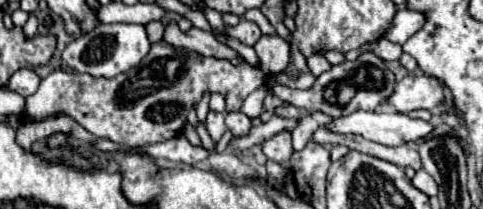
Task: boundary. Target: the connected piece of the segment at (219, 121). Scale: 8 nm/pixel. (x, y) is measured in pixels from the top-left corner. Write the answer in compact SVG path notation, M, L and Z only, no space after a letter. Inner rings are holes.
M209 111L209 115L207 115L207 131L209 131L209 135L211 135L211 139L217 143L219 139L221 139L221 135L227 131L227 127L225 127L225 115L223 113L213 113L213 111Z

